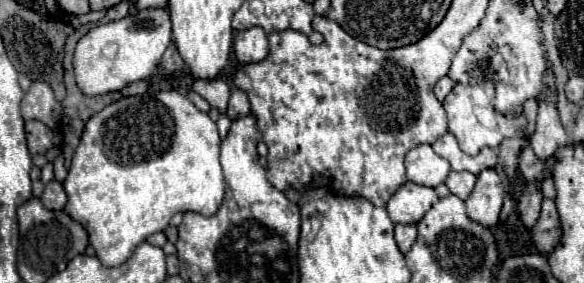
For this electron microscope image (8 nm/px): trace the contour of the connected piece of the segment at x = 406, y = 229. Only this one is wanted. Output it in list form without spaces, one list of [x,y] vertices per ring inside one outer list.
[[[395,225],[395,241],[401,249],[401,253],[407,253],[409,247],[417,239],[417,227],[415,225]]]

